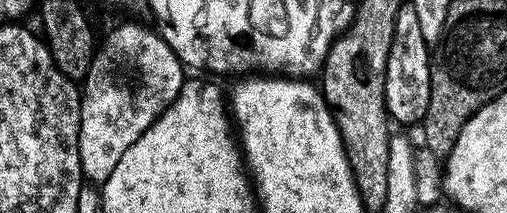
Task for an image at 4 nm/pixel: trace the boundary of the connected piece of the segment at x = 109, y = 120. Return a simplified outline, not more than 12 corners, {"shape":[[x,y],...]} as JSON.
{"shape":[[144,24],[103,42],[133,60],[131,92],[103,54],[82,82],[78,154],[102,186],[178,98],[185,65]]}

